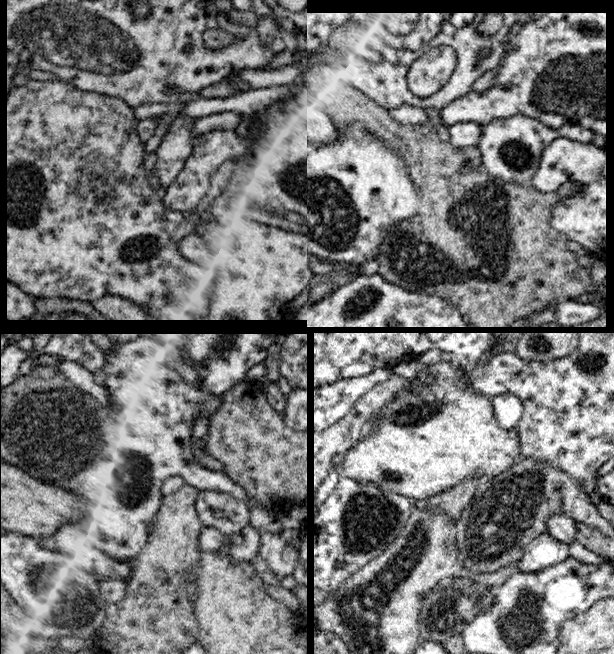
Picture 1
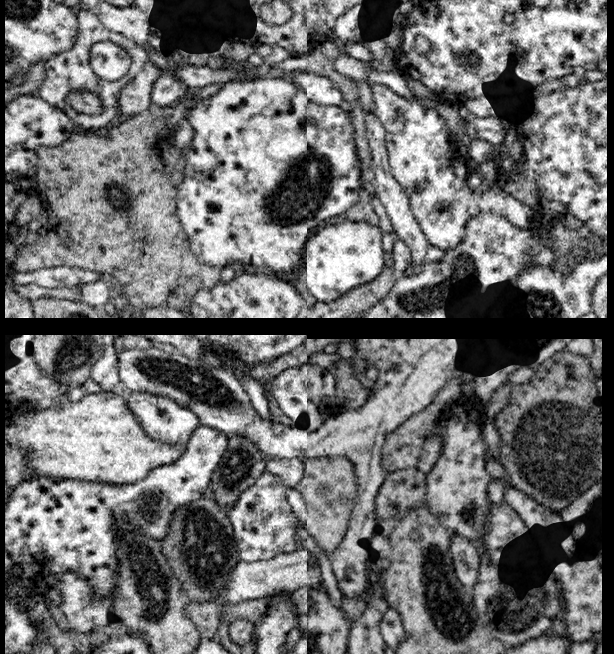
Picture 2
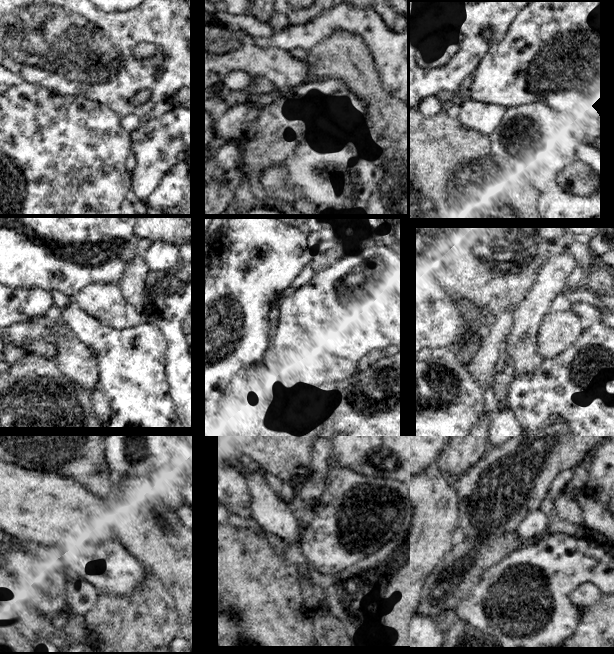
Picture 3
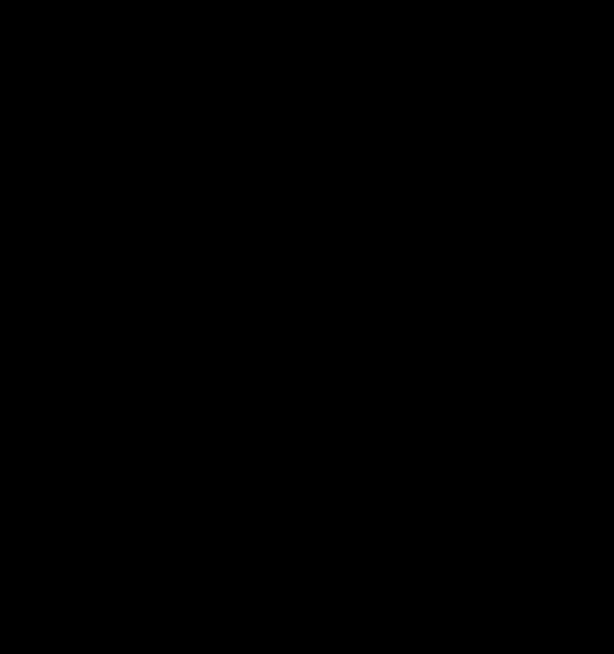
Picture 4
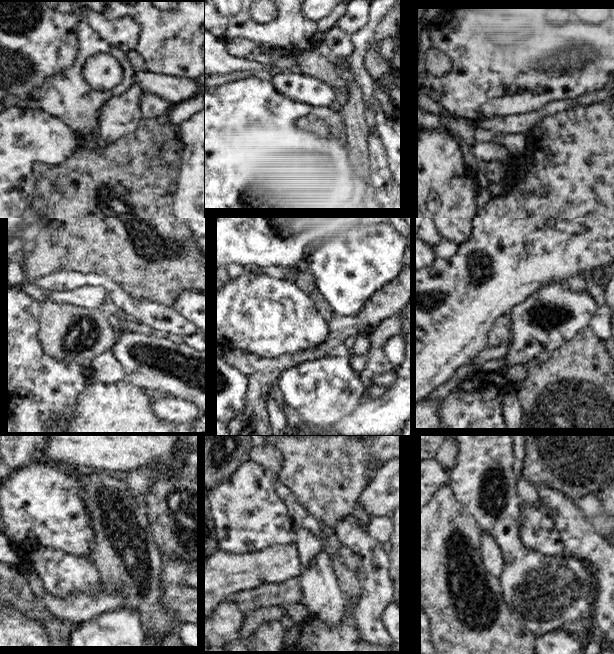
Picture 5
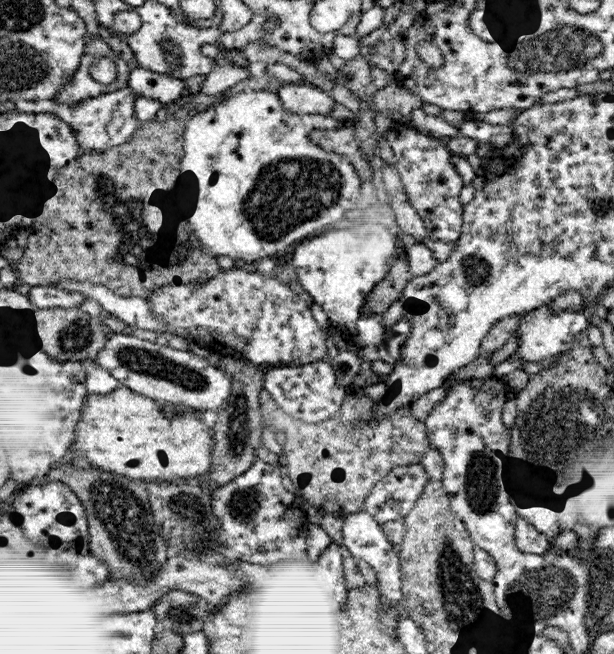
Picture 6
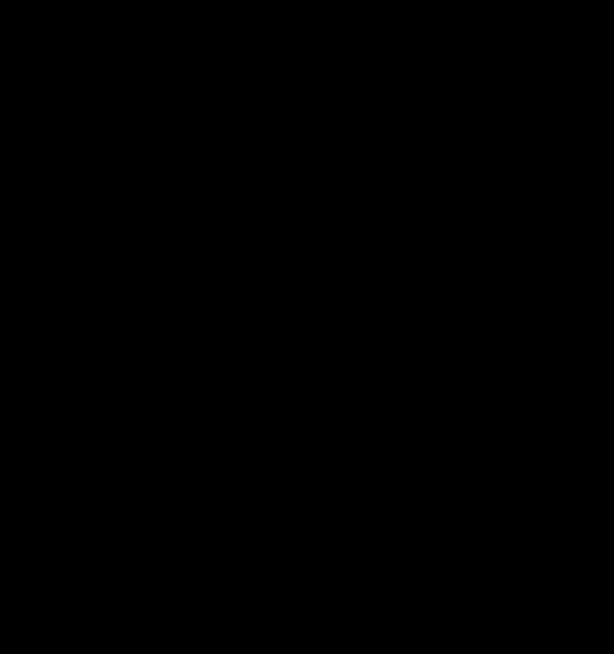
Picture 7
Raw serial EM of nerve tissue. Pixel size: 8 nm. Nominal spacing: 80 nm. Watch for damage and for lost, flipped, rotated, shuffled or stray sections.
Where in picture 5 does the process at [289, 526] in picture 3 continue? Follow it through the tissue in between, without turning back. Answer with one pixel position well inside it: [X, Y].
[322, 597]

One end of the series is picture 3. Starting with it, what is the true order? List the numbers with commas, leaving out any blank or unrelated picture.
3, 1, 6, 5, 2

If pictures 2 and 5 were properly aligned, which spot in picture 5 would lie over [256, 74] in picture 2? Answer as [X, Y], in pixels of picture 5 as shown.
[242, 74]

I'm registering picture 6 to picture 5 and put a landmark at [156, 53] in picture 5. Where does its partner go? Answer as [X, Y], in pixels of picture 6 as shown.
[157, 52]

